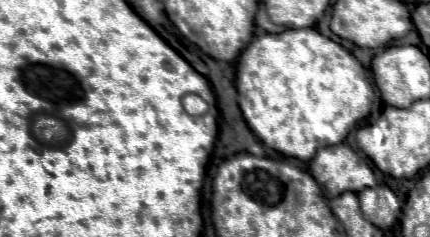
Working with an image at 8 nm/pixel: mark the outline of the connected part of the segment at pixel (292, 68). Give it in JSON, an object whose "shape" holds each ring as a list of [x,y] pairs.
{"shape":[[[315,28],[255,36],[239,56],[235,86],[239,92],[239,108],[255,136],[265,146],[305,162],[313,158],[319,146],[341,144],[349,130],[369,116],[373,98],[373,88],[367,82],[367,70],[361,62],[341,44],[319,34]]]}

